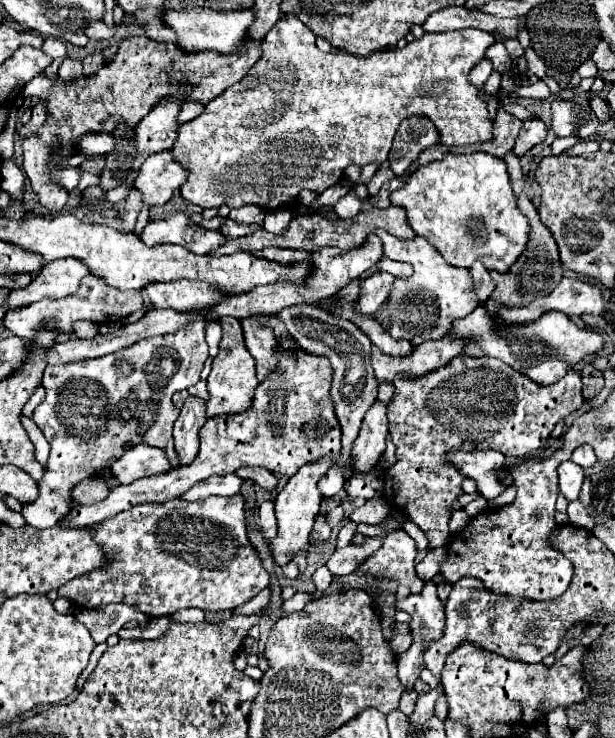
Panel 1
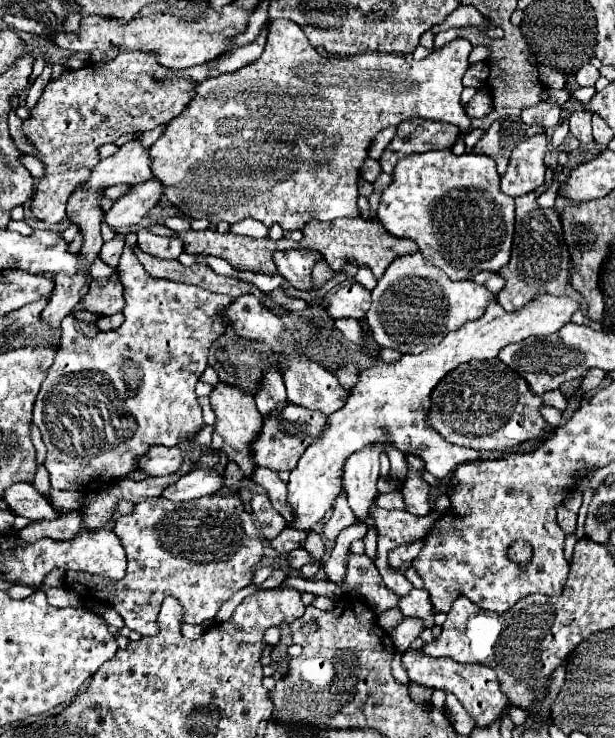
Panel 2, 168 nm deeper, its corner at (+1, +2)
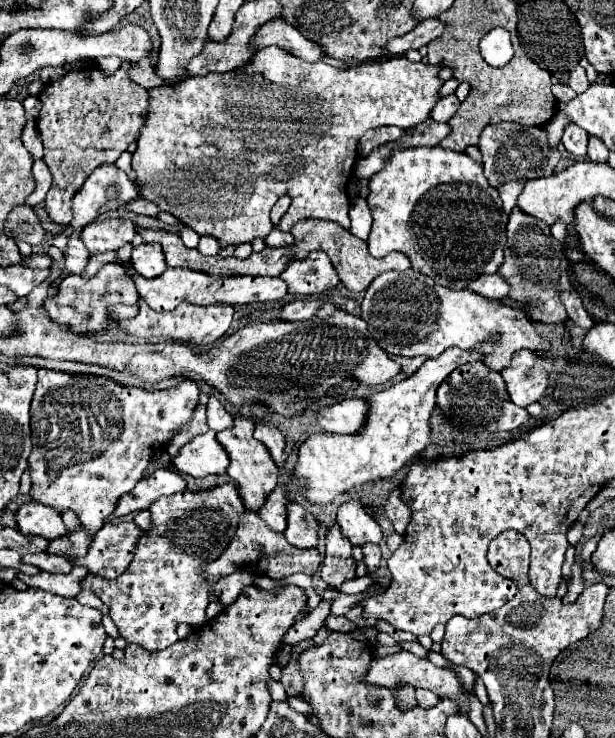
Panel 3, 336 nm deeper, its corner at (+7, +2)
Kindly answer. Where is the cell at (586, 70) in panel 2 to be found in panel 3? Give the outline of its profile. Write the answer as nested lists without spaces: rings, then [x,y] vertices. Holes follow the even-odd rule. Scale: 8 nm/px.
[[[578,65],[572,73],[570,73],[570,81],[568,81],[568,85],[576,91],[576,93],[584,93],[586,89],[588,89],[588,79],[586,79],[586,73],[584,73],[584,69]]]

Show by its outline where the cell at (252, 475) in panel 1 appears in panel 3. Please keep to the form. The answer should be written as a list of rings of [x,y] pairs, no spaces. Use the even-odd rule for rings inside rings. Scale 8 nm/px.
[[[298,503],[288,505],[288,529],[284,531],[290,545],[298,549],[318,547],[318,523],[312,513],[308,513]]]

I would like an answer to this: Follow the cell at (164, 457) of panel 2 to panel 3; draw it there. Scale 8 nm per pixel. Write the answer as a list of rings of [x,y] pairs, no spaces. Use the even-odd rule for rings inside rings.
[[[208,431],[204,435],[194,437],[188,445],[184,445],[174,459],[174,465],[180,473],[192,477],[206,475],[222,475],[230,465],[230,457],[226,449],[216,441],[216,433]]]

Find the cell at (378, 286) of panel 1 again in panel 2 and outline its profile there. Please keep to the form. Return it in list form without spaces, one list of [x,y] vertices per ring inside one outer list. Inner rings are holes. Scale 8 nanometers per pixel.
[[[356,281],[338,287],[338,291],[324,303],[332,319],[340,319],[340,317],[362,319],[366,315],[366,309],[370,309],[370,305],[372,305],[370,291]]]

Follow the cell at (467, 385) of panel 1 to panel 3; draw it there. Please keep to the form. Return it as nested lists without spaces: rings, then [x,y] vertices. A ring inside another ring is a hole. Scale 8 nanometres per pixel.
[[[482,361],[460,365],[460,369],[454,369],[448,375],[448,381],[438,389],[438,407],[446,413],[452,427],[464,431],[512,431],[530,419],[526,409],[516,407],[510,401],[502,375],[486,369]]]

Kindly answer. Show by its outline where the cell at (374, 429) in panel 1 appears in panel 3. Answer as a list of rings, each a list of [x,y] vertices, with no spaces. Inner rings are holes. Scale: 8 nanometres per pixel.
[[[346,501],[338,509],[338,525],[342,535],[354,545],[354,547],[364,547],[366,543],[378,545],[382,541],[382,529],[380,525],[372,519],[370,513],[364,511],[360,501]]]

